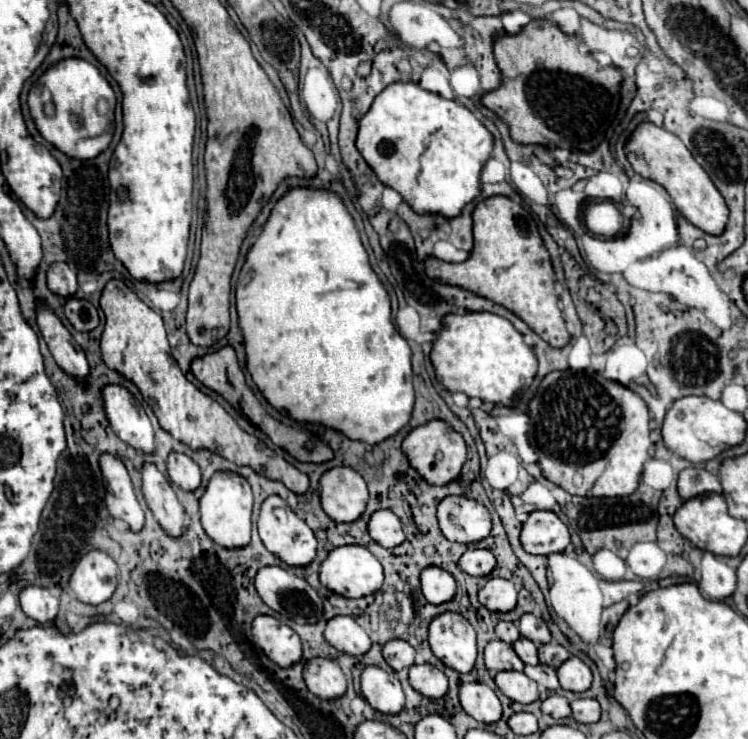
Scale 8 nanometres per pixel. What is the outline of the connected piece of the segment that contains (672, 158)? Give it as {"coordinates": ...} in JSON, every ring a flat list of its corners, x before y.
{"coordinates":[[641,123,637,127,637,131,633,133,631,141,627,143,625,153,627,153,629,163,641,177,651,179,667,189,675,207,689,223,693,223,695,227,699,227,701,231,705,231,709,235,721,235,727,229,729,207,727,207,723,195,717,191,711,177,695,161,691,151,685,147,685,143,677,135,669,133,663,127,657,127,653,123]]}

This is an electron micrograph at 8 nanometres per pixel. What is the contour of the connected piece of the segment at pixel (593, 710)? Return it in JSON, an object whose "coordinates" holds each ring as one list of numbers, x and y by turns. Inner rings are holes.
{"coordinates":[[575,699,571,701,571,711,573,711,573,719,579,723,595,723,599,721,601,715,601,707,597,699]]}

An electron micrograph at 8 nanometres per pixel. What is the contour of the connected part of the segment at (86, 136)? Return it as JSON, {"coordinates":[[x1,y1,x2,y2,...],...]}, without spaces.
{"coordinates":[[79,57,49,67,29,91,28,106,39,133,67,157,97,157,115,131,115,93,99,69]]}

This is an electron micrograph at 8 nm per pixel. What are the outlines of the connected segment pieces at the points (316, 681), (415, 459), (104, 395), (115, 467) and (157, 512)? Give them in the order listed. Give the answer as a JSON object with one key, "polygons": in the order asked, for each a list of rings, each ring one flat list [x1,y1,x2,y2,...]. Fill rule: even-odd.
{"polygons":[[[313,657,305,661,303,677,307,689,321,699,335,699,347,689,347,681,341,667,329,657]],[[433,419,407,433,407,437,403,439,403,453,407,455,407,459,411,459,411,465,419,471,419,475,423,475,423,479,435,485,447,485,451,479,455,479,455,475,459,475,465,463,467,447,461,433,451,429,449,423]],[[105,385,101,389,101,401,111,429,119,435,119,439,145,453,155,451,149,417,145,415,141,403,123,385]],[[101,453,99,457,103,483,105,483,105,501,109,501,109,513,115,519,125,521,133,531,139,531,143,527,143,509,137,503,131,477,119,459,119,455]],[[143,463,141,475,143,475,141,491,155,519,169,535,181,535,185,525,185,511,179,505,177,495,167,477,153,463]]]}

